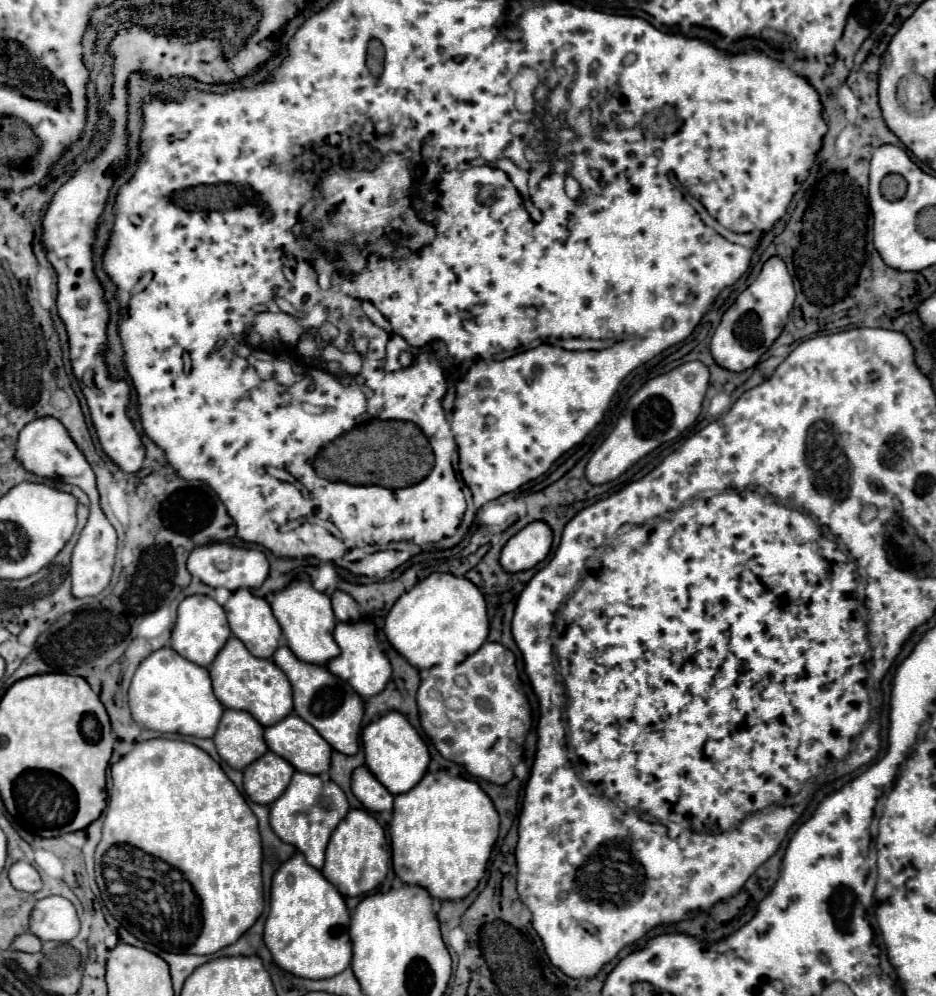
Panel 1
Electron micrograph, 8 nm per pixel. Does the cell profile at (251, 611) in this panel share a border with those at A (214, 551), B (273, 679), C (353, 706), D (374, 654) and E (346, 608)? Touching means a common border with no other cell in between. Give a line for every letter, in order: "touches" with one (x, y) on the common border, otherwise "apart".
A: touches (239, 589)
B: touches (247, 648)
C: touches (275, 650)
D: apart
E: apart

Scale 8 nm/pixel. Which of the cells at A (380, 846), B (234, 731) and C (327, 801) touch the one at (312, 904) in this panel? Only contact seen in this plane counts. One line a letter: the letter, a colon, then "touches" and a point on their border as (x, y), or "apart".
A: touches (332, 884)
B: apart
C: touches (307, 860)

